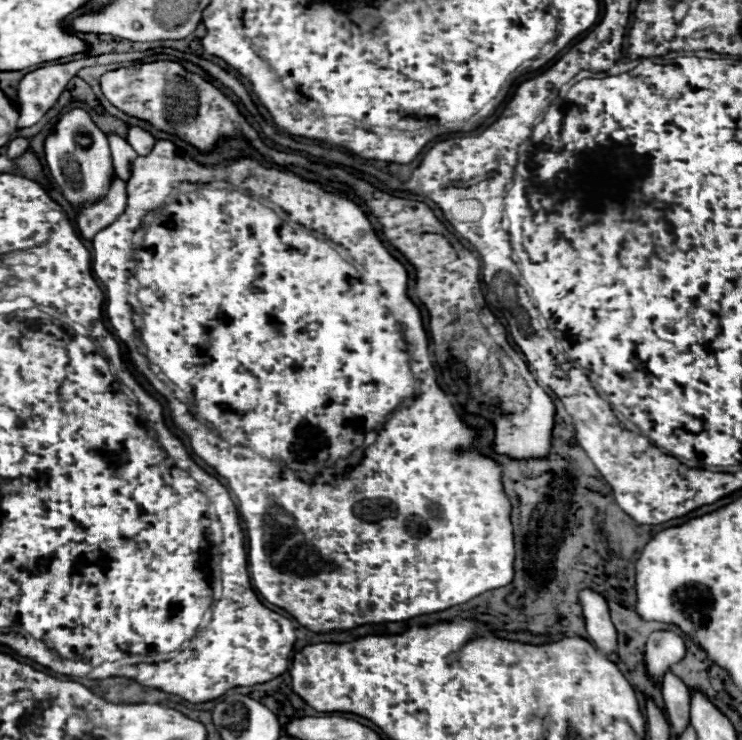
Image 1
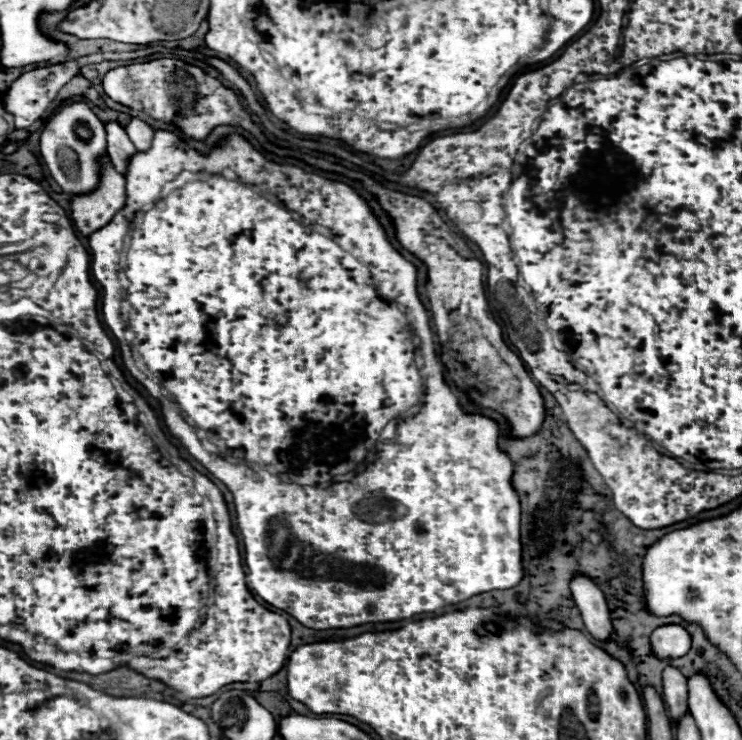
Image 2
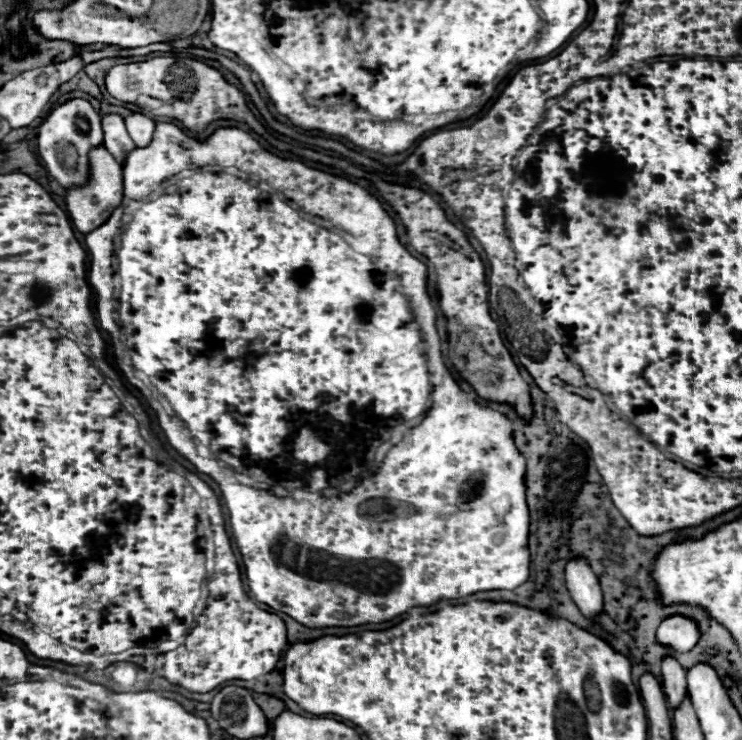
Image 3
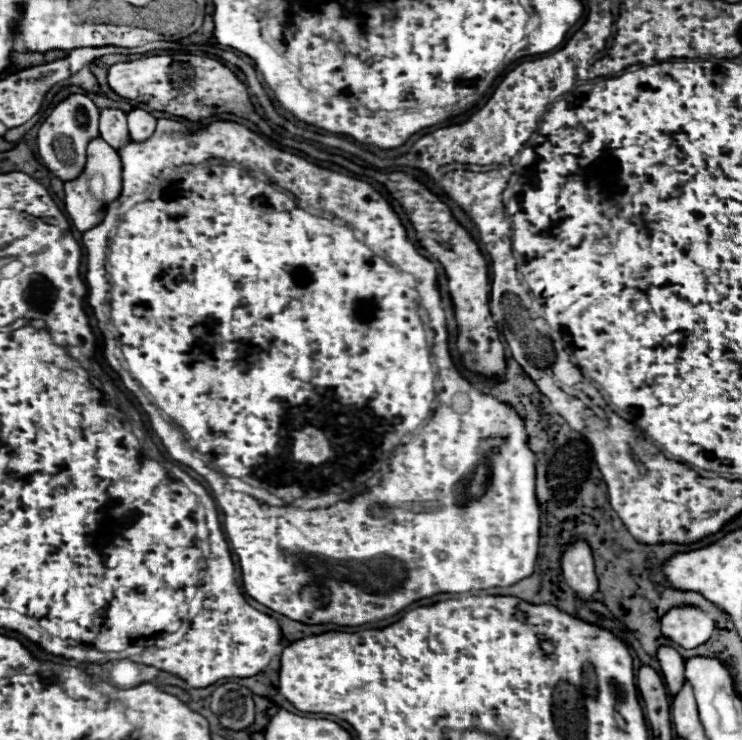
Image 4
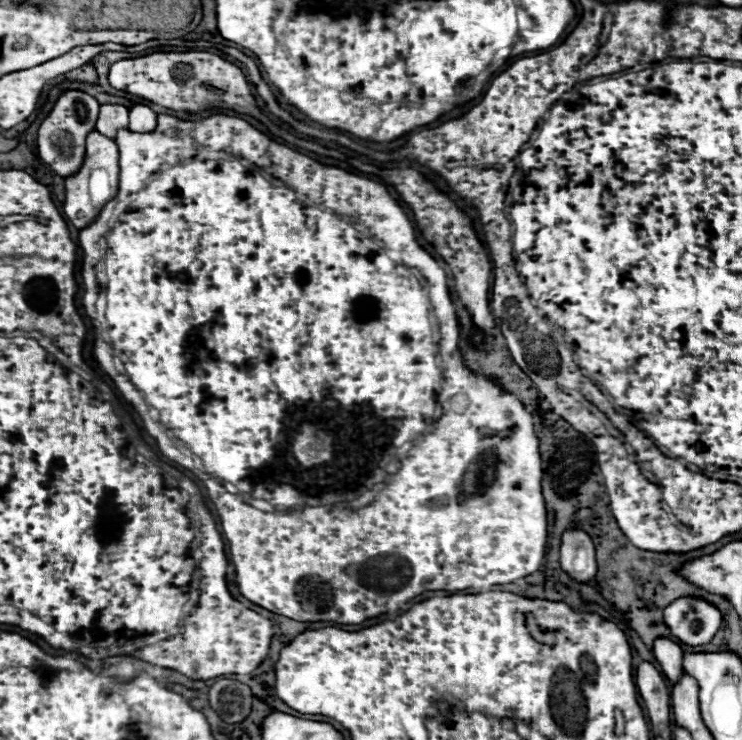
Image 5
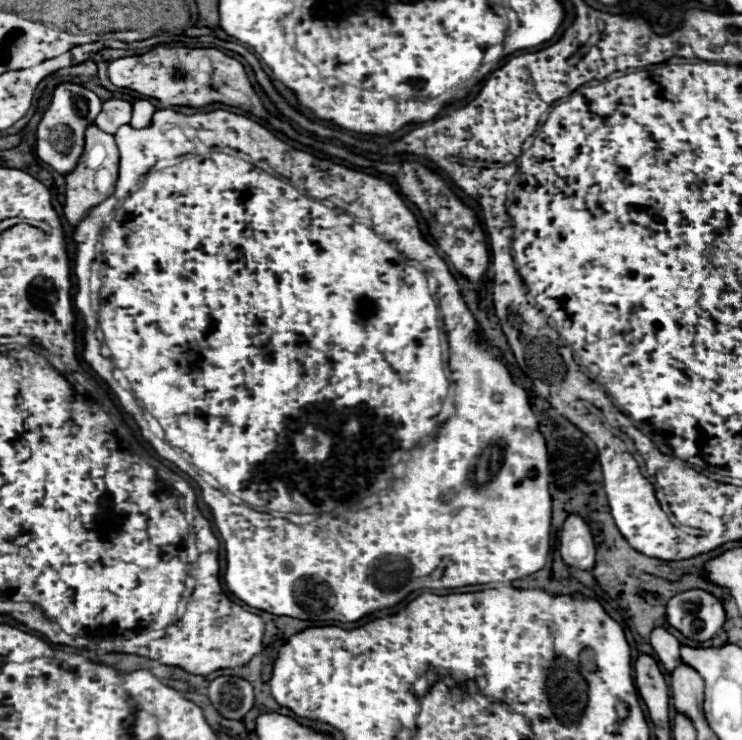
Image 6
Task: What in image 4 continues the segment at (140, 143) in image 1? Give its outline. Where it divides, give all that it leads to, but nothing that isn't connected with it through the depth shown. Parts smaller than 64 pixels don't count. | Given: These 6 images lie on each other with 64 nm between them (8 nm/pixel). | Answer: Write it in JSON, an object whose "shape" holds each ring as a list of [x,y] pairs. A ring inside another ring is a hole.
{"shape":[[[142,108],[128,112],[128,132],[134,140],[140,142],[140,140],[150,138],[154,128],[156,128],[156,118],[150,112],[146,112]]]}

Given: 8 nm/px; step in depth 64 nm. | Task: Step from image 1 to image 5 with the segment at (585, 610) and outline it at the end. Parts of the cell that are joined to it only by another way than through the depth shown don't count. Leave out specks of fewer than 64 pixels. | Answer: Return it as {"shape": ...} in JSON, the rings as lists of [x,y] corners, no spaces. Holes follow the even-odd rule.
{"shape":[[[568,528],[562,534],[560,564],[578,582],[586,582],[594,578],[596,574],[594,544],[592,544],[592,538],[584,530]]]}

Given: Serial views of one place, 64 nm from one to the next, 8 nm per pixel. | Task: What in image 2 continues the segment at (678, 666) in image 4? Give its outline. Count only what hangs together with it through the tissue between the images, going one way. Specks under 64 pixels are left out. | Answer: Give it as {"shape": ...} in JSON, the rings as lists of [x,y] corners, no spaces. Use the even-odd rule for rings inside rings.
{"shape":[[[666,666],[662,672],[662,698],[664,704],[668,708],[668,714],[672,718],[672,722],[676,724],[680,720],[680,716],[688,710],[688,684],[686,684],[686,676],[674,668],[674,666]]]}

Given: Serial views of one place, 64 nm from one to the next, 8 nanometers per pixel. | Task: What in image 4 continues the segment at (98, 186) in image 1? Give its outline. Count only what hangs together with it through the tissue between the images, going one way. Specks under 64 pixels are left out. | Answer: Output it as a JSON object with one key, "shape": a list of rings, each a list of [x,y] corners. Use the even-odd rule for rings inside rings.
{"shape":[[[70,94],[50,112],[50,116],[40,126],[38,138],[36,138],[38,156],[42,158],[46,168],[54,176],[58,176],[62,182],[74,180],[82,174],[86,164],[86,146],[92,138],[98,136],[98,116],[100,116],[100,110],[88,96]]]}

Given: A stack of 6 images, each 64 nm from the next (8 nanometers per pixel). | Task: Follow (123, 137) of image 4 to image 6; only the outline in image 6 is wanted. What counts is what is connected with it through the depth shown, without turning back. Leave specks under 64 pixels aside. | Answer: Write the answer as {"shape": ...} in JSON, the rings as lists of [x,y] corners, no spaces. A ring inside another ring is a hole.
{"shape":[[[106,100],[102,106],[102,112],[96,116],[98,128],[106,130],[108,134],[114,134],[120,126],[128,124],[132,118],[132,104],[126,100]]]}

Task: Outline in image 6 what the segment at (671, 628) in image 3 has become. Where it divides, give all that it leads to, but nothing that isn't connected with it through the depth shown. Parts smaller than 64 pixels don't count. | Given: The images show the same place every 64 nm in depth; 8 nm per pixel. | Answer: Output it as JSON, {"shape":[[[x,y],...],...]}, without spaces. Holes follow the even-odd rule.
{"shape":[[[692,588],[668,600],[666,620],[688,638],[704,642],[724,626],[726,610],[712,592]]]}

